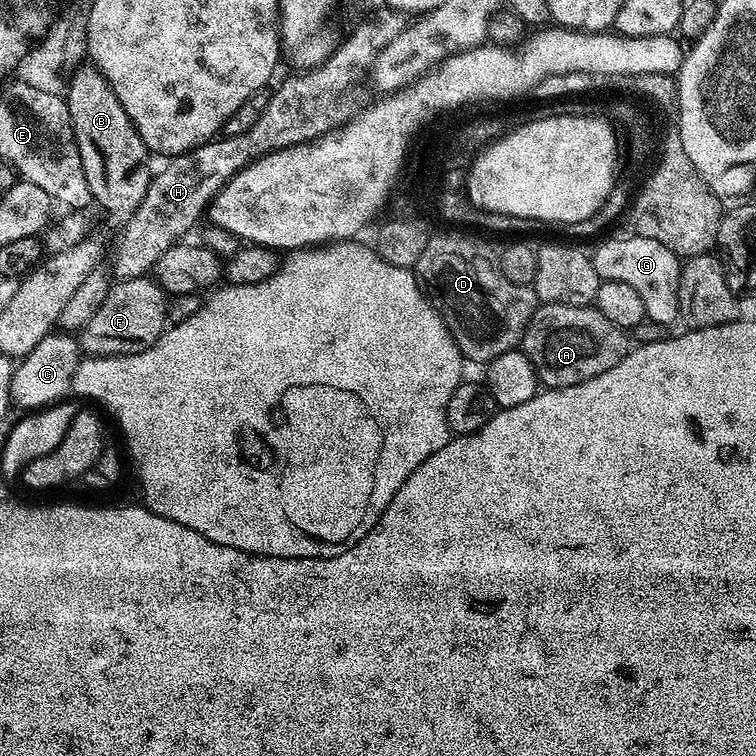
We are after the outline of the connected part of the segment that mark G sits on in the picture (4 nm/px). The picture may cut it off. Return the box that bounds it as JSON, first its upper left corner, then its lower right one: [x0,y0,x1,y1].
[591,234,682,326]

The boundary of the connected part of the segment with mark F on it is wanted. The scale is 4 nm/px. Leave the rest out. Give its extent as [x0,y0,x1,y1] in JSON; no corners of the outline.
[79,276,170,356]

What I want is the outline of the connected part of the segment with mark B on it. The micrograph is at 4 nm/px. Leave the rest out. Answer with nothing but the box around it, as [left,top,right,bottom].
[64,62,152,226]

